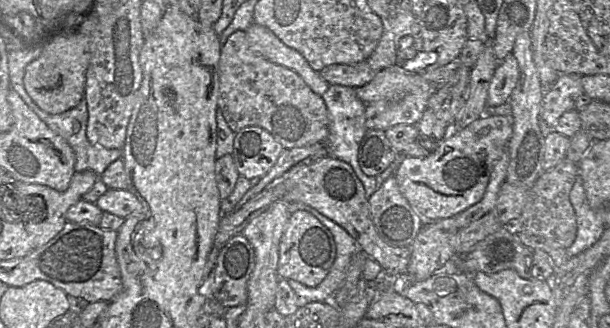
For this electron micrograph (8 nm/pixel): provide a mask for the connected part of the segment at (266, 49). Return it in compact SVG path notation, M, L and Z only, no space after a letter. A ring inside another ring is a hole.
M252 22L246 33L253 50L270 62L297 72L316 94L327 91L330 85L320 72L313 70L300 52L284 44L270 29Z

